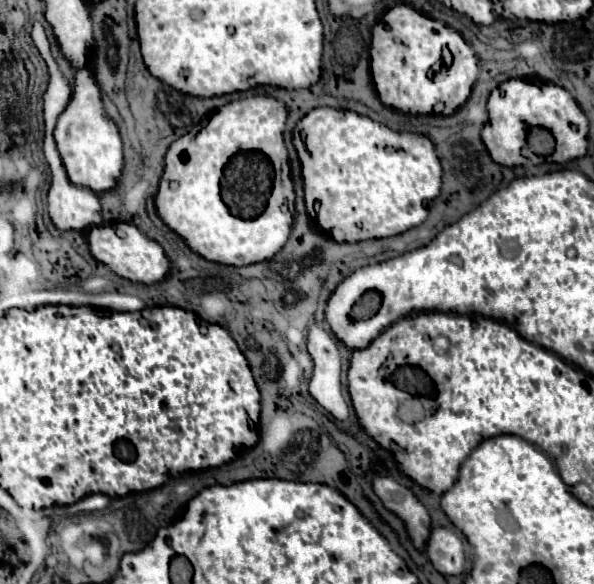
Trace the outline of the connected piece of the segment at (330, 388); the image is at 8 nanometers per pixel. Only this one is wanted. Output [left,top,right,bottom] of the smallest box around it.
[307,326,349,420]

